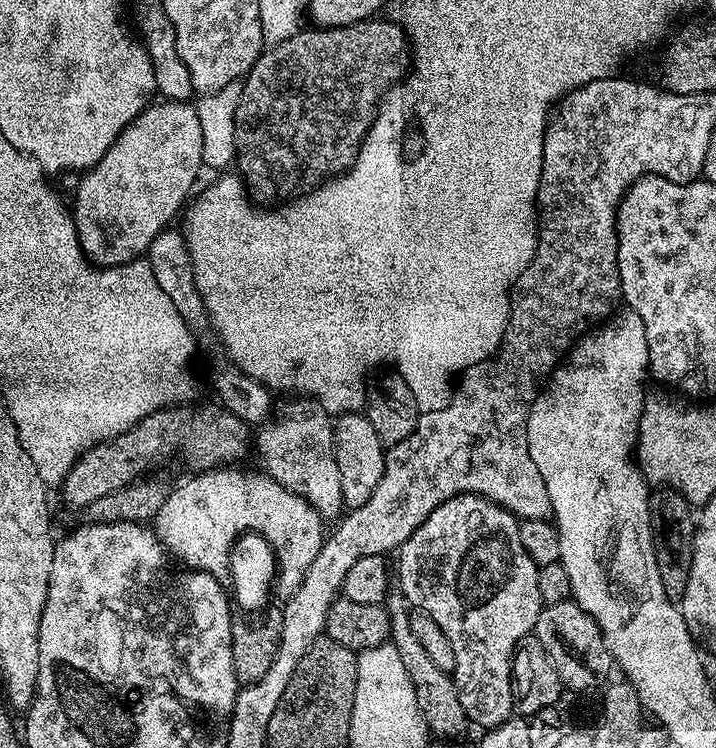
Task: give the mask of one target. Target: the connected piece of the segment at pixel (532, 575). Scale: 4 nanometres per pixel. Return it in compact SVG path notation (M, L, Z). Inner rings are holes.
M467 492L442 502L442 506L438 506L438 510L434 510L434 514L430 514L430 518L426 518L426 522L422 522L422 526L418 526L418 530L414 530L414 534L410 534L410 538L406 538L406 542L398 550L401 588L399 591L413 609L430 614L430 618L434 618L434 622L438 622L438 626L442 626L442 634L446 634L446 638L450 638L450 646L454 646L454 670L450 675L456 682L458 702L462 702L462 710L466 710L469 721L473 725L481 724L481 729L484 730L497 728L503 720L507 720L513 715L512 655L516 649L516 644L523 636L533 635L542 607L540 591L538 590L540 570L534 562L534 558L530 558L530 554L526 554L526 546L522 546L522 538L518 538L519 529L520 520L513 512L506 511L502 505L495 504L494 501L488 500L485 496L477 496L474 492Z

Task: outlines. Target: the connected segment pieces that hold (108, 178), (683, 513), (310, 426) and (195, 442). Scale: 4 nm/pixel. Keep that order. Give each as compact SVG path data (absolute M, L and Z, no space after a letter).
M161 99L160 104L157 102L149 103L148 107L140 113L140 117L130 126L126 126L126 130L122 130L122 134L114 142L114 146L110 146L110 150L106 150L104 157L98 161L94 167L87 169L86 174L79 177L80 185L76 188L76 208L71 209L72 219L76 221L76 233L80 239L80 248L84 251L85 257L91 263L99 266L101 269L110 270L119 264L125 264L131 260L143 257L147 253L150 242L154 242L154 238L158 234L169 227L174 216L179 217L182 209L189 203L190 195L188 191L196 184L200 172L204 168L204 159L202 158L202 122L198 120L198 114L195 107L191 103L183 100L166 100Z
M667 486L657 487L648 497L648 505L654 558L658 562L658 578L662 578L662 590L666 590L666 598L679 602L686 594L686 582L690 582L697 517L688 499L678 490Z
M285 400L288 400L285 404L277 403L272 415L255 429L254 452L260 455L264 463L263 471L267 475L314 506L316 513L325 521L335 521L345 511L345 507L342 474L338 471L338 458L334 454L333 417L317 400Z
M169 406L160 409L159 412L151 412L146 418L142 418L130 430L126 430L123 436L115 436L112 440L106 440L102 444L95 444L93 448L77 460L76 465L70 470L70 474L62 485L64 500L72 508L87 509L95 499L102 498L111 492L133 484L149 474L155 473L159 464L167 460L181 460L186 467L192 468L193 473L206 472L209 468L232 466L250 452L250 428L243 420L237 418L232 411L223 406L216 408L184 408L188 406Z

